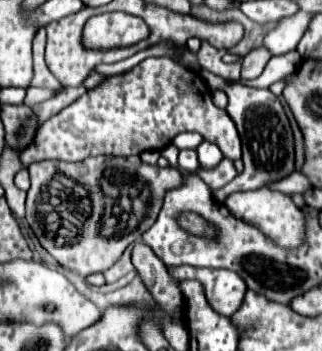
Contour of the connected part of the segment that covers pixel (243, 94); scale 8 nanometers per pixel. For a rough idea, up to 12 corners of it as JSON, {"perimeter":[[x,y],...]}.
{"perimeter":[[229,86],[225,112],[243,144],[243,174],[213,190],[217,202],[289,176],[293,134],[269,90]]}

